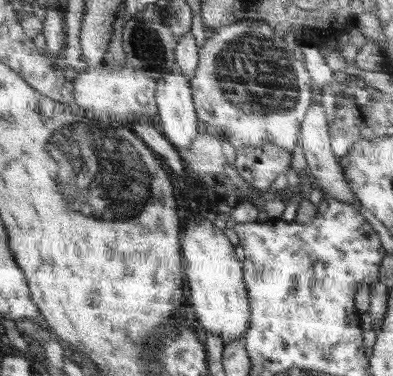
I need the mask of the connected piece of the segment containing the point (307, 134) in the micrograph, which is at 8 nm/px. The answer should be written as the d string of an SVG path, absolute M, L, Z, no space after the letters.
M314 103L305 116L304 124L301 126L302 150L307 162L307 169L312 176L319 180L318 186L323 194L335 198L347 205L352 205L356 210L361 206L355 194L350 190L344 178L343 167L339 163L337 156L332 152L331 140L329 138L329 126L327 124L324 106L322 103Z

